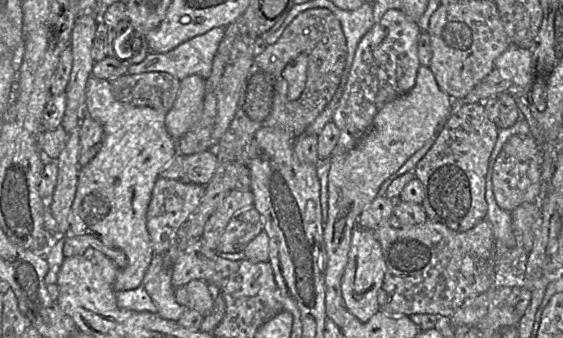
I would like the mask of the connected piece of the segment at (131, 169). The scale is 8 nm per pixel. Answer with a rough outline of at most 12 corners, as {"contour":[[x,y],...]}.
{"contour":[[90,76],[104,136],[81,167],[66,235],[124,252],[115,292],[154,256],[146,212],[176,155],[165,113]]}

